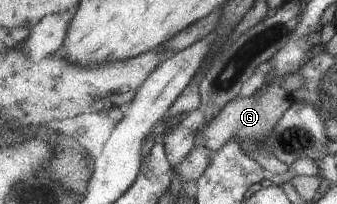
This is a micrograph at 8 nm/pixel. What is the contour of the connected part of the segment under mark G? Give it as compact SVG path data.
M278 77L278 79L272 79L268 85L263 84L257 92L254 92L252 96L248 97L236 97L206 127L199 128L197 130L197 144L211 149L213 153L216 153L219 149L222 149L232 137L238 137L242 147L246 150L246 153L258 161L264 170L267 170L273 174L284 174L290 169L290 165L284 163L274 153L270 153L268 149L260 147L260 137L268 137L270 133L274 133L274 127L278 125L278 121L284 117L284 114L294 105L295 99L292 98L292 92L290 93L284 87L284 77Z

